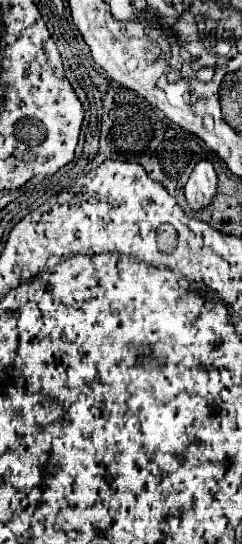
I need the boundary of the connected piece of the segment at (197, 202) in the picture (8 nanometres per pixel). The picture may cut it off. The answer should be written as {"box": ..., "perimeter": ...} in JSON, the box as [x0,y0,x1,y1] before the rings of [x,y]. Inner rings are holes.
{"box":[185,161,217,211],"perimeter":[[[199,161],[185,185],[185,199],[191,211],[203,211],[217,193],[217,175],[209,161]]]}

